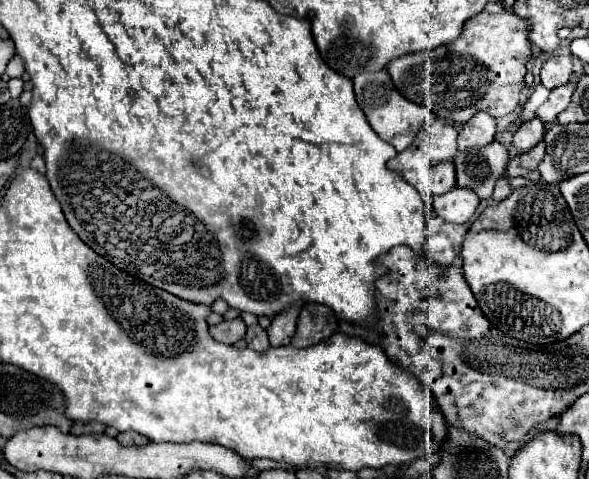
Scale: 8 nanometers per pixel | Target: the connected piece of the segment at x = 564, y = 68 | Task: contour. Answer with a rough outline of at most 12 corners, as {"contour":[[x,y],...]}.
{"contour":[[552,56],[540,70],[542,84],[556,88],[572,74],[570,56]]}

